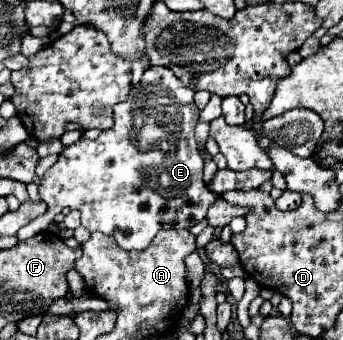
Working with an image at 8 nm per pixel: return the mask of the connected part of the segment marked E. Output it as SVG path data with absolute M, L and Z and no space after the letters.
M148 67L148 69L144 71L142 81L138 83L136 91L130 91L126 101L114 105L114 125L112 125L110 129L102 131L102 133L98 135L98 139L94 139L94 141L82 137L82 139L78 139L76 143L72 143L70 147L66 147L66 149L60 153L58 161L44 173L44 177L40 179L38 193L40 193L40 199L46 201L48 211L46 211L42 217L34 219L30 225L22 227L22 229L18 231L18 239L22 241L22 239L34 237L36 233L48 229L48 225L52 223L54 215L58 215L64 207L78 209L78 211L82 213L82 225L84 225L88 231L100 231L100 233L112 235L112 237L118 241L118 245L120 245L122 249L130 249L130 251L132 251L132 249L136 249L136 251L146 249L146 245L152 243L154 235L156 235L160 229L180 229L180 227L182 227L182 229L188 229L188 227L192 227L196 221L202 221L202 219L206 217L208 207L216 201L216 195L214 195L214 193L204 185L204 181L202 181L202 167L204 167L204 161L202 161L200 151L198 151L196 141L194 141L194 127L196 127L196 123L198 123L198 115L200 115L200 111L198 111L198 107L194 105L194 91L192 91L192 89L186 89L184 83L182 83L170 69L166 69L166 67Z

